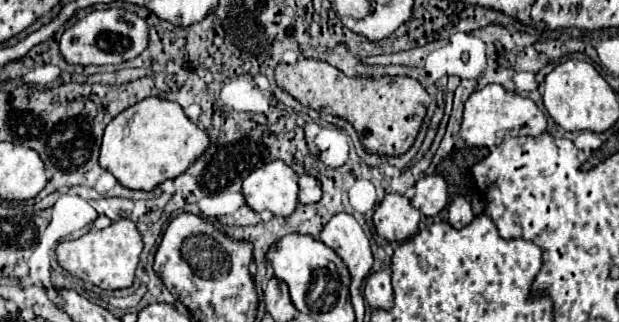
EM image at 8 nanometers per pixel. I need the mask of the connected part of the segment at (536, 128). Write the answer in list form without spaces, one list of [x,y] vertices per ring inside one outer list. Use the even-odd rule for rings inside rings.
[[[488,84],[482,90],[472,92],[472,96],[466,100],[460,136],[470,148],[490,148],[496,144],[496,132],[500,130],[504,130],[508,136],[538,136],[546,130],[546,116],[530,98],[524,98],[516,92],[508,92],[498,84]]]

